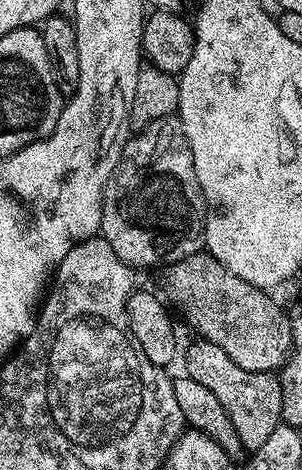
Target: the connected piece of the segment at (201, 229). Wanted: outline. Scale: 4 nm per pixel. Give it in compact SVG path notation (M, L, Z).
M169 114L160 120L152 120L147 126L141 127L135 134L138 134L135 138L127 137L125 139L122 155L119 156L116 168L104 188L104 196L102 197L102 225L100 227L101 237L105 238L108 244L112 244L112 252L116 252L116 256L120 256L120 260L124 260L127 266L131 268L150 265L156 266L160 262L162 262L161 264L179 262L188 256L199 253L203 249L203 238L206 232L206 201L202 195L200 184L196 180L196 168L192 160L190 145L186 139L186 133L182 127L182 120L174 114Z

